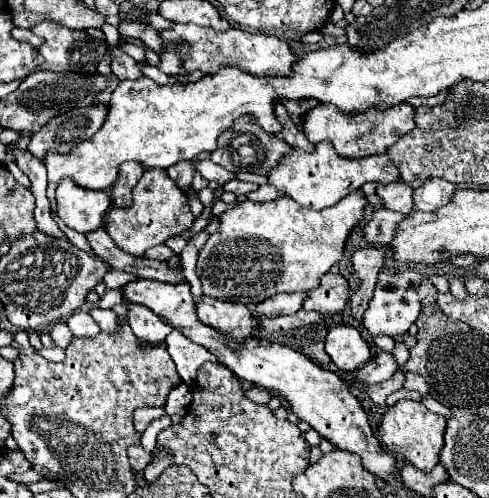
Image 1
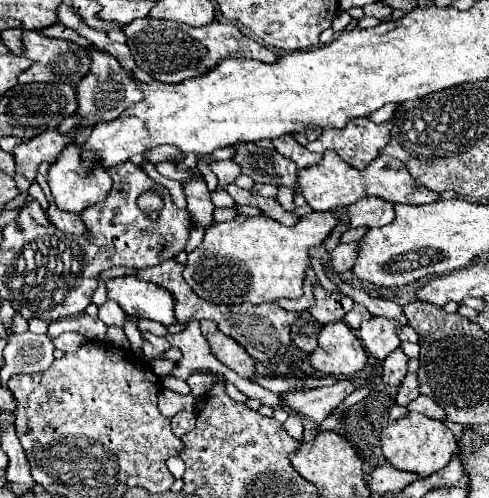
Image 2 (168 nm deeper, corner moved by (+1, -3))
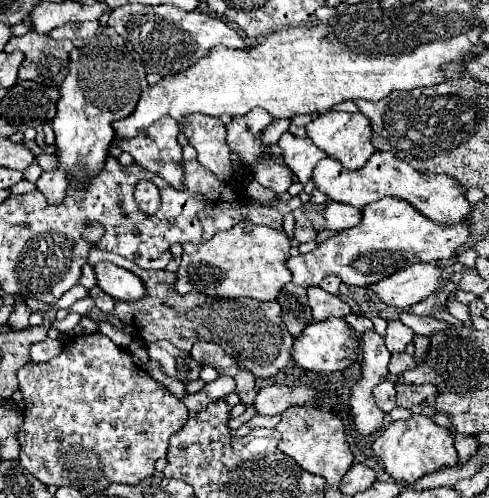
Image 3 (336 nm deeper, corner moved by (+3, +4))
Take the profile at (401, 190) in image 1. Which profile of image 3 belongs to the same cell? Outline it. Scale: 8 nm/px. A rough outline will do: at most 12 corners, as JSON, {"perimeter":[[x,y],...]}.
{"perimeter":[[328,204],[328,230],[360,224],[364,212],[352,204]]}

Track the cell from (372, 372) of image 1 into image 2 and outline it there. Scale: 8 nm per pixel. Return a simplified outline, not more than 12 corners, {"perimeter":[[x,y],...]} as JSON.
{"perimeter":[[332,387],[282,393],[278,401],[320,425],[352,391]]}

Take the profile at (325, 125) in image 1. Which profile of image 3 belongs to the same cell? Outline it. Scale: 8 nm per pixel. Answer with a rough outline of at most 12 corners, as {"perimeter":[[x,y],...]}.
{"perimeter":[[328,112],[308,138],[346,168],[372,156],[372,126],[362,114]]}

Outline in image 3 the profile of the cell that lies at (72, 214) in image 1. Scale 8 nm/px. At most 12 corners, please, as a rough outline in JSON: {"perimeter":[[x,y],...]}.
{"perimeter":[[98,22],[74,42],[56,116],[58,170],[78,186],[104,168],[112,120],[148,86],[124,40]]}

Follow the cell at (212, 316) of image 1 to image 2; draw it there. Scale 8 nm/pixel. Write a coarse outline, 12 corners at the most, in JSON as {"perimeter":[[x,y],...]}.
{"perimeter":[[214,323],[200,331],[214,357],[240,377],[252,379],[256,361]]}

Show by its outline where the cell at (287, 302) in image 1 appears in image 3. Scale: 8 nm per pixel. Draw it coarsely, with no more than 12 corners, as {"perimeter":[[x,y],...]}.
{"perimeter":[[386,196],[310,254],[290,256],[286,292],[336,274],[370,286],[440,264],[470,220],[440,226]]}

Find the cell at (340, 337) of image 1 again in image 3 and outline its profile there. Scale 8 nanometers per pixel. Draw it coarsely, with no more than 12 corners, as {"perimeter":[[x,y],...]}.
{"perimeter":[[342,320],[312,322],[292,358],[310,372],[336,372],[360,356],[360,338]]}

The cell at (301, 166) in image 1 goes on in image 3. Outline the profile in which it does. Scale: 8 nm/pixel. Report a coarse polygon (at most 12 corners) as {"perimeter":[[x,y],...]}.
{"perimeter":[[390,152],[348,170],[326,156],[312,182],[352,206],[384,196],[440,224],[470,218],[456,180],[418,172]]}

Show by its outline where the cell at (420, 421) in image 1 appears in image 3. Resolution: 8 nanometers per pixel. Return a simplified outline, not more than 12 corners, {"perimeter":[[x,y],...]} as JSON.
{"perimeter":[[430,416],[390,422],[372,450],[400,482],[458,464]]}

